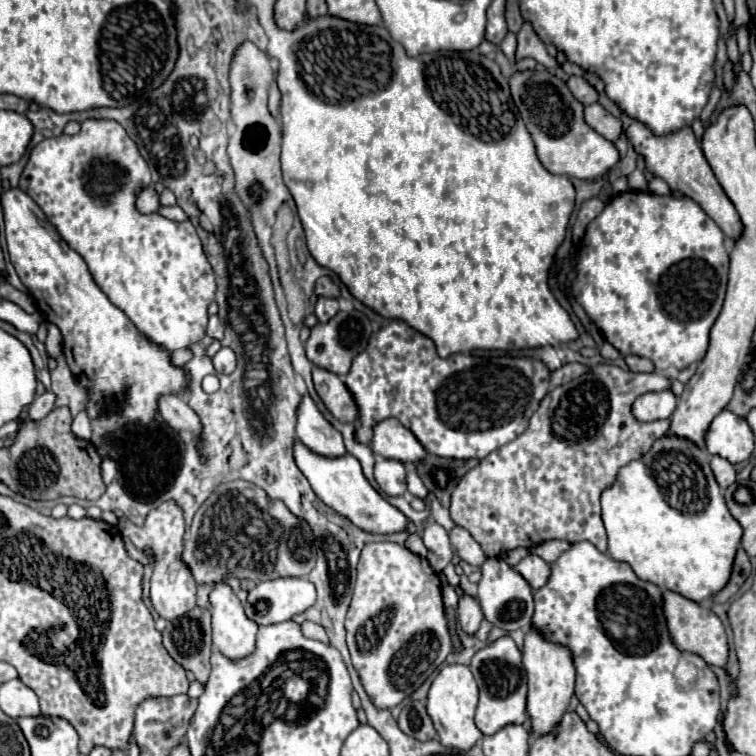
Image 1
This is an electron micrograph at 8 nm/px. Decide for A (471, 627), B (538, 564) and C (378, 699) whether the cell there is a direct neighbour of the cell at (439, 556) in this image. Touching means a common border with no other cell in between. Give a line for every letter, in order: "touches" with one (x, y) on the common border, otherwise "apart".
A: apart
B: apart
C: touches (432, 566)

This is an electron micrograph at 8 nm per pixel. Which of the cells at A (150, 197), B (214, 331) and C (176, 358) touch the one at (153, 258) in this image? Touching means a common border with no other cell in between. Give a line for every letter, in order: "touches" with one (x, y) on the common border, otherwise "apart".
A: touches (135, 202)
B: touches (206, 327)
C: touches (179, 349)

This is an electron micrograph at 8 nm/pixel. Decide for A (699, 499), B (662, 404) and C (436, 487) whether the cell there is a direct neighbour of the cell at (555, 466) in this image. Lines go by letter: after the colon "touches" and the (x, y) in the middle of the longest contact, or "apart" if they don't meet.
A: touches (614, 481)
B: touches (640, 395)
C: touches (459, 481)

